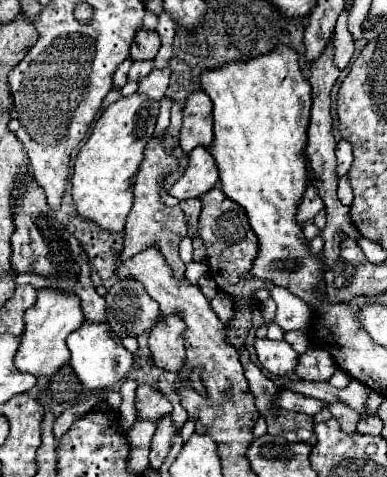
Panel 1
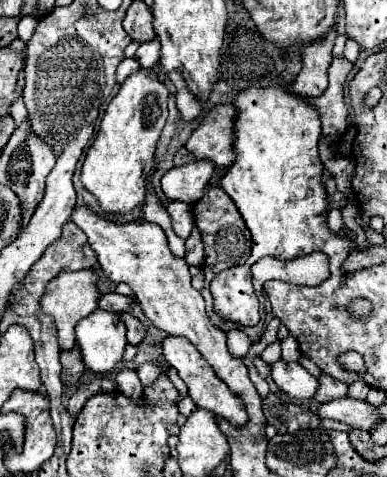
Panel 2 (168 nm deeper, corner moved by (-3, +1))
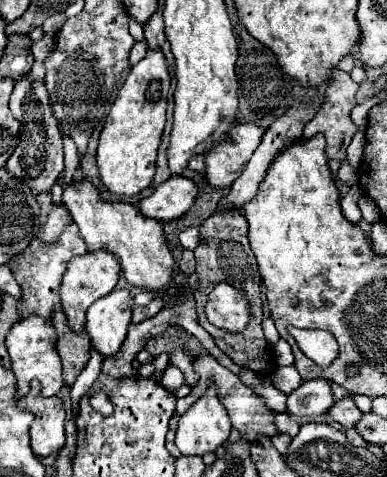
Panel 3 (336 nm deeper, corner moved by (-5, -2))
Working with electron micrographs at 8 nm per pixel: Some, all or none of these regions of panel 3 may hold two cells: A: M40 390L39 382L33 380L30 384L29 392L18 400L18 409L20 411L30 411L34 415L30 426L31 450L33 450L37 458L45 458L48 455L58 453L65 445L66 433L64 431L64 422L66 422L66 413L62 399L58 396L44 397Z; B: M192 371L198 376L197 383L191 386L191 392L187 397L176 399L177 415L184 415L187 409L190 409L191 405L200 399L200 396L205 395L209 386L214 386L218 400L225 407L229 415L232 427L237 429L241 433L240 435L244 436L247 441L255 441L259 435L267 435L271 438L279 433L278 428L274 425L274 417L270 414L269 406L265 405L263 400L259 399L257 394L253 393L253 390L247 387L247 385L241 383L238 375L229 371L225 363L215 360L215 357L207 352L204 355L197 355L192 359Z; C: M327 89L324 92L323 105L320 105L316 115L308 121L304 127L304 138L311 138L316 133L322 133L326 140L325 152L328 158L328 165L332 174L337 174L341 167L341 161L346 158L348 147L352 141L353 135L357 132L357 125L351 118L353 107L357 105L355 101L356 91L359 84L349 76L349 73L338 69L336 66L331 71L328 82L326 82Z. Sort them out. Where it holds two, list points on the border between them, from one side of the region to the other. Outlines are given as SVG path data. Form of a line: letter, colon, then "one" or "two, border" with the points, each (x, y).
A: one
B: one
C: one

